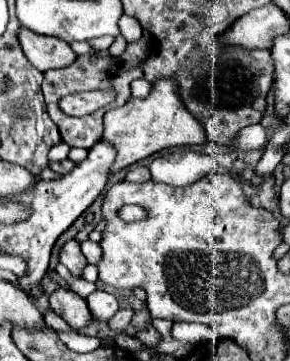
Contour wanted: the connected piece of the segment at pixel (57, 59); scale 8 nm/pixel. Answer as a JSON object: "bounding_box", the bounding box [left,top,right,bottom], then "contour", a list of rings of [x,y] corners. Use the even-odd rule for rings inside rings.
{"bounding_box":[19,27,77,71],"contour":[[[23,27],[19,31],[19,43],[21,43],[25,57],[39,71],[61,69],[61,67],[71,65],[77,59],[77,55],[71,51],[69,43],[65,43],[57,37],[43,37],[43,35],[23,29]]]}

